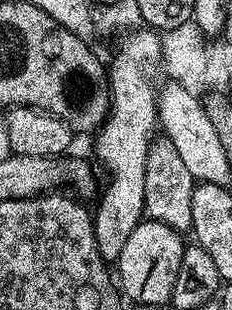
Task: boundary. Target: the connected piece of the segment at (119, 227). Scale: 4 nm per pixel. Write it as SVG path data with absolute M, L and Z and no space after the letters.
M137 28L123 33L118 47L114 50L114 59L108 62L108 89L110 91L110 108L106 111L106 119L96 131L98 139L94 142L94 150L110 177L110 183L102 190L102 199L98 207L93 207L92 221L94 223L94 239L96 248L100 252L103 262L107 264L117 263L120 256L120 248L124 246L124 240L132 236L132 228L144 218L144 166L145 157L148 154L150 142L156 137L159 129L158 104L156 101L156 83L150 79L150 74L159 72L162 59L162 39L153 29Z

